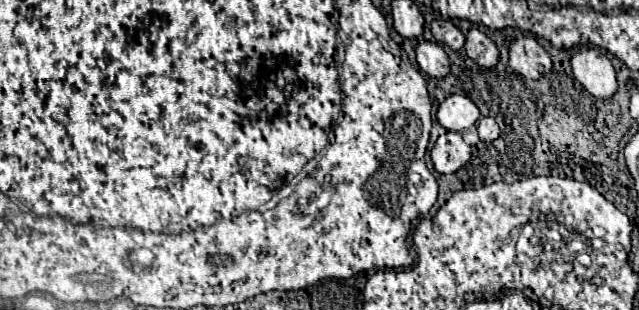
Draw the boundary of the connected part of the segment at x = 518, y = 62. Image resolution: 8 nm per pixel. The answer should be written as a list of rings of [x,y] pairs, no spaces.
[[[524,33],[510,45],[510,67],[524,79],[540,79],[552,71],[552,59],[532,33]]]

